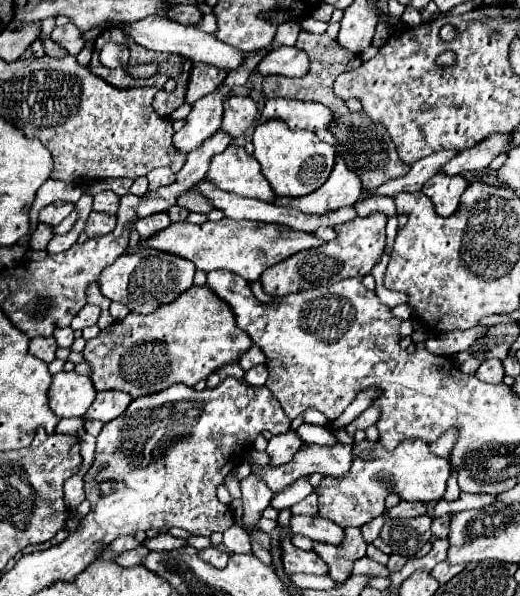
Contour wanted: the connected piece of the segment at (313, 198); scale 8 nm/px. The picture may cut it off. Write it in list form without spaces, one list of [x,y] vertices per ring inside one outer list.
[[[337,153],[329,179],[305,197],[277,197],[277,205],[289,205],[303,213],[325,213],[353,205],[361,197],[361,179],[345,165],[345,157]]]

